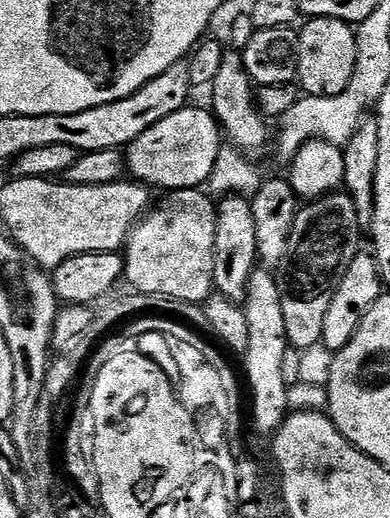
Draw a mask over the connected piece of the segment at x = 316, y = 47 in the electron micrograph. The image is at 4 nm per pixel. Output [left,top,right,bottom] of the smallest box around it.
[296,16,358,98]

